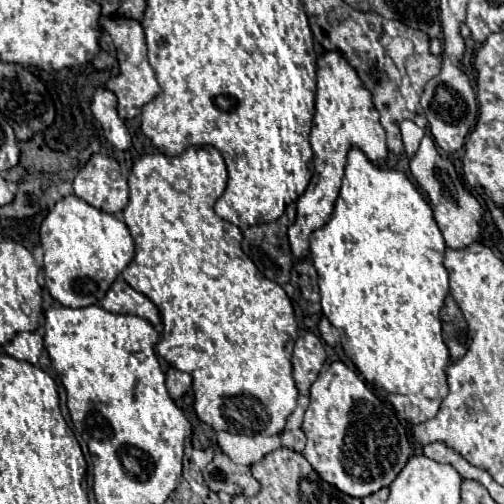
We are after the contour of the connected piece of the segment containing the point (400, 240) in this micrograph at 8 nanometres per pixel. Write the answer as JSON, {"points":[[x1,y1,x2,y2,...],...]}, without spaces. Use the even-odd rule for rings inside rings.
{"points":[[352,149,348,153,344,181,342,181,342,187,340,187,340,195,336,199,334,213,332,213,330,221,322,229,314,231,312,237,310,237,310,255,312,255,312,263,314,263,316,273,318,273,318,286,320,295,322,295,322,311,328,317,328,321,340,331,340,345,344,347,346,357,362,373,366,383,374,389,374,393,378,397,392,403,398,417,402,417,404,421,408,421,412,425,418,425,418,423,432,419,438,413,440,403,448,395,446,367,448,367,448,361,450,361,450,353,448,353,448,347,444,345,444,339,442,339,442,321,440,321,440,309,442,309,444,299,448,295,448,271,442,263,444,251,446,251,446,243,444,243,444,237,442,237,442,233,440,233,440,229,434,221,432,209,430,209,428,201,422,197,422,193,408,181,408,177,400,171,386,171,386,169,376,167,374,163,368,161,368,157,360,149]]}

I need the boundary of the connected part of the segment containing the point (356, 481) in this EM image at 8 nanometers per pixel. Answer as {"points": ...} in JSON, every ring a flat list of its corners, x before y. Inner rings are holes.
{"points":[[336,361,328,367,328,371,320,373,310,388,310,405,304,415,302,431,306,433,306,449,304,457,310,461,314,471,338,491,350,497,368,497,382,487,388,487,398,473,404,469,410,457,410,443,406,437,406,429,400,425,396,413,390,405,380,401,372,389,342,361]]}

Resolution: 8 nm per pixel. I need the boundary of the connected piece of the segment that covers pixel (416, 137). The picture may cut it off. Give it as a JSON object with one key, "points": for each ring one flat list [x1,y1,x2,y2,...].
{"points":[[402,121,402,123,400,123,400,131,402,131,406,155,412,159,414,153,418,151,418,145,420,145,422,137,424,137,424,129,416,127,412,121]]}

